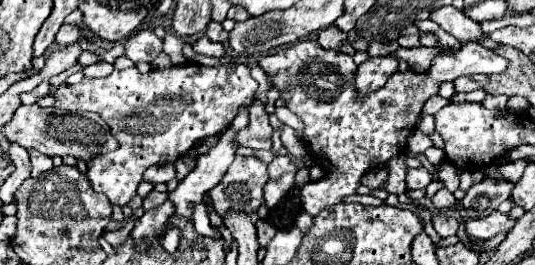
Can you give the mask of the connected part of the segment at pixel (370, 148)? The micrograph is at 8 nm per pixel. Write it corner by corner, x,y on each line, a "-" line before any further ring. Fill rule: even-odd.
303,39
273,55
263,55
259,57
259,65
281,91
281,99
287,107
305,123
305,143
309,145
315,161
329,171
323,179
311,181
309,189
299,191
303,209
315,217
319,211
339,203
343,197
355,195
365,171
385,165
393,155
401,153
407,137
417,127
425,101
437,95
441,83
463,75
499,73
507,67
507,59
479,43
467,43
457,53
439,55
427,71
407,69
393,73
387,85
371,95
359,95
353,87
353,57
325,51
315,39

